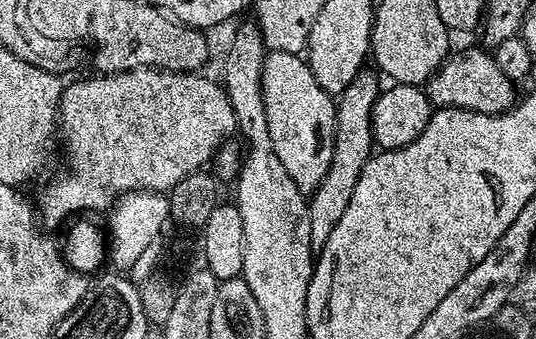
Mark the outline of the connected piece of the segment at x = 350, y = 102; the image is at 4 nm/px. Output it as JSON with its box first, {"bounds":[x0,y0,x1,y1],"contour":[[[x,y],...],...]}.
{"bounds":[307,70,378,254],"contour":[[[362,70],[336,101],[337,129],[333,135],[331,164],[327,166],[327,174],[323,174],[323,182],[319,182],[316,190],[307,196],[311,218],[311,250],[314,254],[321,252],[327,238],[331,238],[339,218],[343,218],[343,214],[347,211],[347,202],[351,202],[351,194],[355,190],[355,182],[359,182],[363,166],[370,156],[374,155],[371,114],[378,95],[376,78],[369,73],[369,70]]]}

